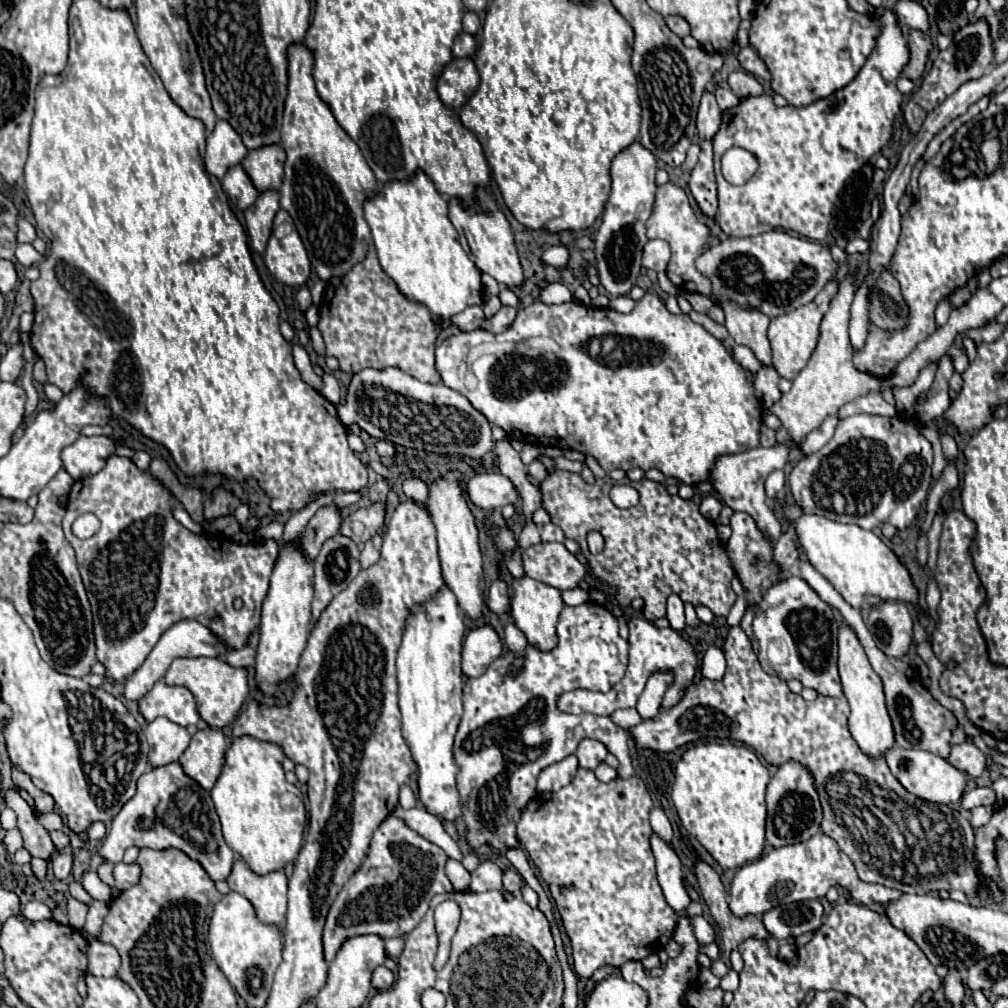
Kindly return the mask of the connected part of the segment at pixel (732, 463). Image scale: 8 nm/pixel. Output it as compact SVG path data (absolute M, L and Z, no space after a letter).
M785 439L781 443L775 443L773 447L765 449L765 447L757 447L757 449L751 449L751 451L745 451L745 453L739 453L739 455L725 455L725 457L719 457L713 471L711 471L711 483L715 487L715 491L721 495L721 499L733 509L733 511L745 511L749 513L757 525L765 531L765 535L769 539L777 539L781 535L781 525L779 521L775 519L769 503L767 503L767 497L765 497L765 479L771 471L775 469L783 469L785 463L787 463L787 457L789 457L789 451L795 443L791 439Z

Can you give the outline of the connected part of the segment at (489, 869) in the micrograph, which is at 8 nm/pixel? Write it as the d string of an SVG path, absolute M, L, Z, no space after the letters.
M483 861L471 873L471 885L467 891L481 893L481 891L489 891L489 889L501 889L501 875L503 875L503 871L495 863Z

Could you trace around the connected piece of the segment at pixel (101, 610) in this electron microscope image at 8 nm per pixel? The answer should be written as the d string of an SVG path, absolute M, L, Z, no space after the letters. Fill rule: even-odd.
M119 455L109 457L107 465L97 475L75 481L71 487L63 531L65 539L75 549L79 571L91 603L97 659L107 667L107 677L117 683L127 679L145 661L159 637L177 621L193 619L203 623L221 643L227 645L229 651L243 649L249 643L251 633L259 627L261 603L267 595L269 577L279 553L277 541L267 539L263 543L241 545L225 535L213 537L193 533L173 517L173 507L177 505L179 501L171 495L171 491L167 491L167 487L163 487L163 483L159 483L159 479L155 479L149 471L141 471L129 457ZM83 513L93 513L101 521L101 529L85 541L71 533L71 523Z

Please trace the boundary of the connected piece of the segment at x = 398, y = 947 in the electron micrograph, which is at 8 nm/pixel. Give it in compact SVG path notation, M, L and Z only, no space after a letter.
M393 937L393 939L387 939L387 941L385 941L385 951L387 951L387 955L389 955L391 959L397 961L397 957L399 957L401 951L403 951L403 945L405 945L405 937Z

